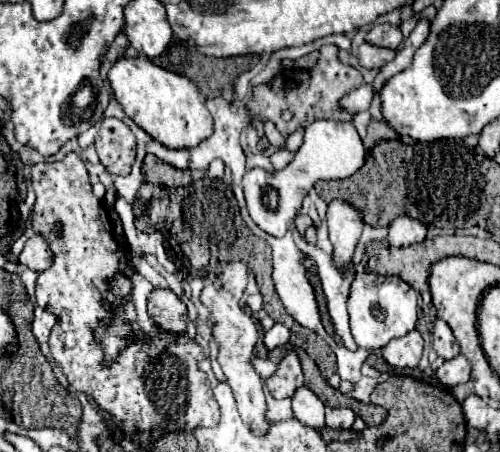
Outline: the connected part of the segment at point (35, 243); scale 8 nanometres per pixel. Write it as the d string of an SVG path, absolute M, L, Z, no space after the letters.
M38 233L26 241L18 261L26 267L30 267L32 271L44 271L48 269L48 265L52 265L52 251L48 249L48 243L44 241L44 237L40 237Z

